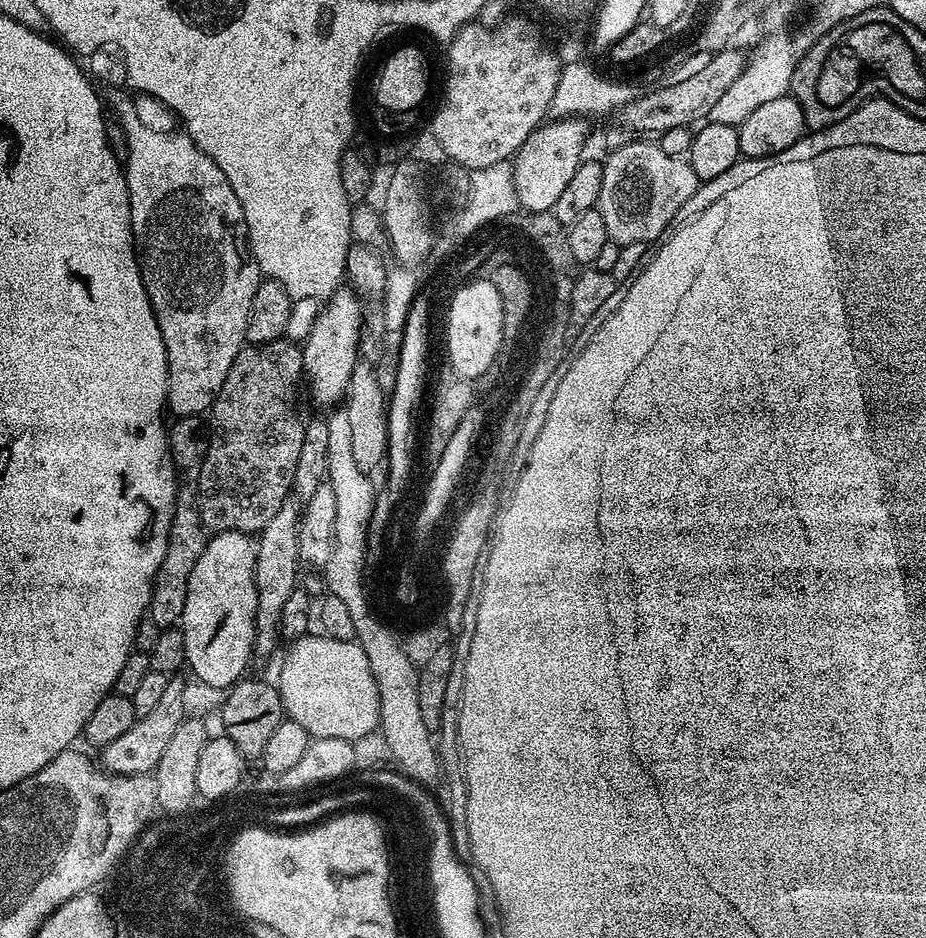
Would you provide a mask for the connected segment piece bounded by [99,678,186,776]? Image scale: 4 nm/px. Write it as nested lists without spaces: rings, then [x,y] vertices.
[[[176,678],[169,679],[166,690],[162,693],[162,698],[150,710],[150,714],[139,717],[122,738],[110,742],[99,753],[99,763],[103,765],[109,773],[118,776],[142,776],[151,773],[158,766],[158,758],[166,751],[166,746],[170,743],[179,724],[186,719],[183,710],[183,690],[185,681]]]

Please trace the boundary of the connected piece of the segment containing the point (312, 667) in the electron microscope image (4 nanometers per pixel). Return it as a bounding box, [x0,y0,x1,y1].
[280,634,380,742]

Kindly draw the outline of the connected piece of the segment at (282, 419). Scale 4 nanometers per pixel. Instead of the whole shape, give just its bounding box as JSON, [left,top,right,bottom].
[194,338,304,533]

